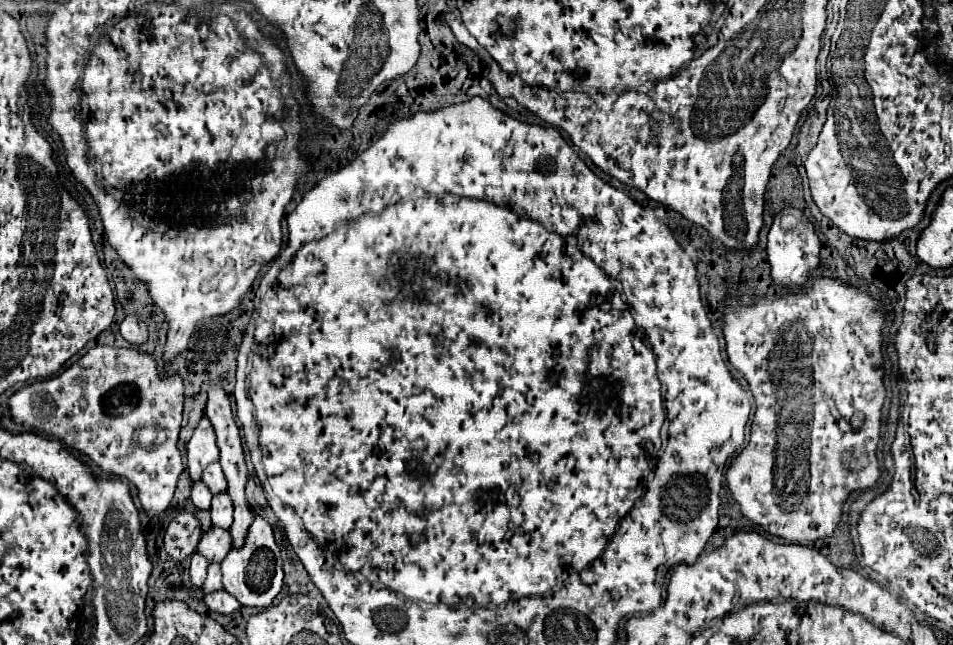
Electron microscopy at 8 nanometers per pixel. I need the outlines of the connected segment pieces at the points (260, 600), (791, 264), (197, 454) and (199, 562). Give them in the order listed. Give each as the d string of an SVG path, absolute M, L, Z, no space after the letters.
M257 515L247 535L247 543L243 545L243 551L229 551L227 559L221 563L223 589L231 593L243 607L271 607L273 599L283 589L283 567L281 565L283 565L281 549L275 543L273 529L265 517Z
M785 207L773 219L765 251L767 251L767 259L771 265L771 275L773 275L775 283L801 289L807 283L811 271L815 267L819 267L821 243L819 243L819 237L815 233L811 221L803 215L803 211L799 211L795 207Z
M203 417L187 445L187 471L191 481L201 481L205 467L213 461L219 461L219 449L211 423L207 423L207 417Z
M195 553L191 557L191 567L189 567L189 575L191 575L191 585L193 587L203 587L203 579L207 575L207 559L203 559L199 553Z

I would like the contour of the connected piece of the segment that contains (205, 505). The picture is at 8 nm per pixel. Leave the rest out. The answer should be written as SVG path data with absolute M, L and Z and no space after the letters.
M193 483L193 491L191 491L191 499L195 503L197 509L209 511L211 509L211 491L207 489L205 483Z

